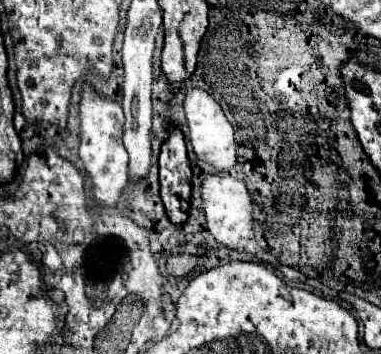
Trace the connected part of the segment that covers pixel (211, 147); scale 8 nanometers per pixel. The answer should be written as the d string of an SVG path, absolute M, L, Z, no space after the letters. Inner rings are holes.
M192 89L190 93L186 93L184 111L190 127L190 143L196 157L212 165L216 171L228 171L236 163L236 141L234 141L234 129L226 121L222 107L204 89Z

